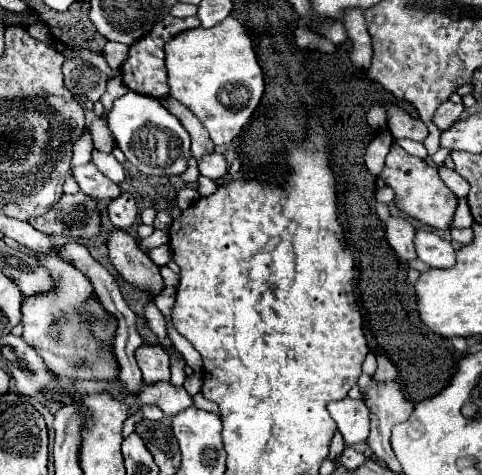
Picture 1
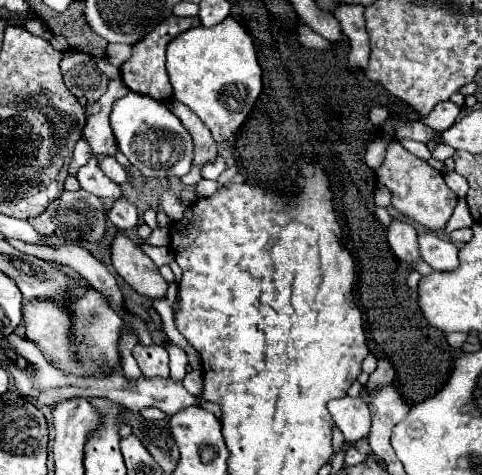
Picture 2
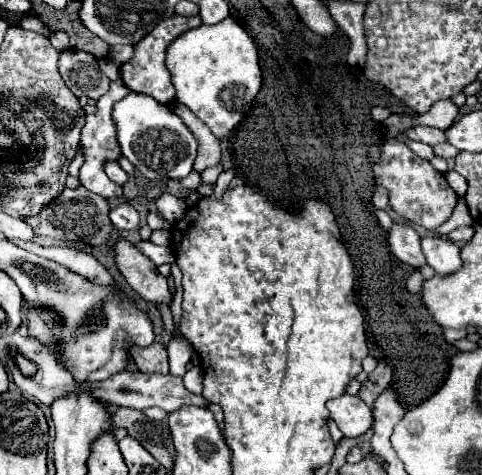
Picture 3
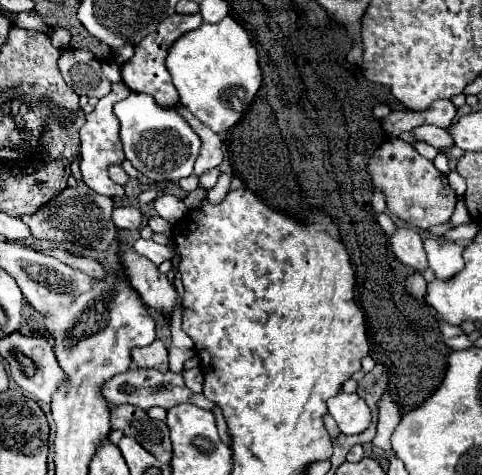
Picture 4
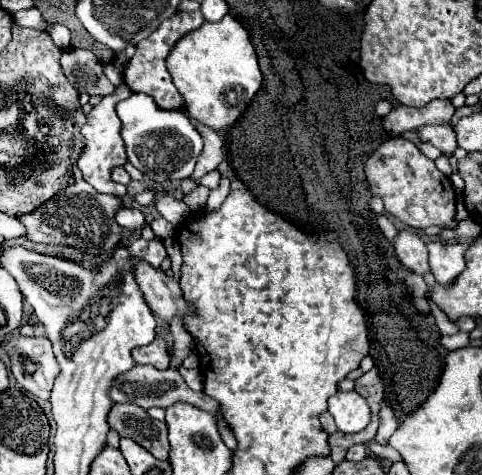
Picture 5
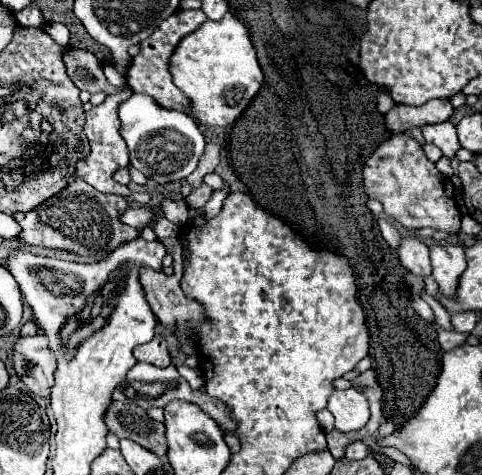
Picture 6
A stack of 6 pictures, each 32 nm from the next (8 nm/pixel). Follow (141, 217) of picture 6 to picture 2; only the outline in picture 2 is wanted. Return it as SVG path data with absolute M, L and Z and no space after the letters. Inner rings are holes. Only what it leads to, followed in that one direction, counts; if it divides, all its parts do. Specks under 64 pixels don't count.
M126 196L118 198L112 204L112 208L108 210L108 216L110 216L110 222L118 230L128 230L128 228L134 228L138 224L138 210Z

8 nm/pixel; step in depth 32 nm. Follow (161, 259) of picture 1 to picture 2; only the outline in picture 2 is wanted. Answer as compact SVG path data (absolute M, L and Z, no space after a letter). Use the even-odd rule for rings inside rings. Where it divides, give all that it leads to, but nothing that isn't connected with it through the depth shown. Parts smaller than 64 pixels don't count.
M142 244L142 250L152 258L152 262L156 262L158 266L164 266L164 264L170 264L174 260L174 254L168 246L148 246L148 244Z

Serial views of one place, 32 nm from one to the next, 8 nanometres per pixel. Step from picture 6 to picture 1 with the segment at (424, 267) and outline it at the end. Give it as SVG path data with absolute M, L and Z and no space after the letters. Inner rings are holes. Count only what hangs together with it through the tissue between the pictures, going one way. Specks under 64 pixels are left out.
M390 216L386 220L386 238L390 242L390 246L394 248L394 252L402 258L402 260L412 260L416 258L416 250L414 250L414 226L400 218L400 216Z

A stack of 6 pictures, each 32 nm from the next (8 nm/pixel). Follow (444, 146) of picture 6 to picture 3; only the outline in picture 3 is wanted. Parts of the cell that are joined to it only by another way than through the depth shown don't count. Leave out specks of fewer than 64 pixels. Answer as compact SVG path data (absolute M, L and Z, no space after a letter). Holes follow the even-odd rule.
M412 126L412 128L404 130L402 134L406 134L410 140L418 140L418 142L424 142L424 144L430 144L430 146L436 146L436 144L446 142L442 130L428 128L428 126Z

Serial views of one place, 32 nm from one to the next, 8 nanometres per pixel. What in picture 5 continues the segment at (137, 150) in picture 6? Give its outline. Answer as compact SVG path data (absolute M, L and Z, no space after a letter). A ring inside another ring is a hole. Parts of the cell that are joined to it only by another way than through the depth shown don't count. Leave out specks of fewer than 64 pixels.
M132 94L116 104L116 114L122 122L120 134L126 144L128 162L146 178L166 182L192 176L196 158L202 152L202 138L182 112L160 108L148 94Z

